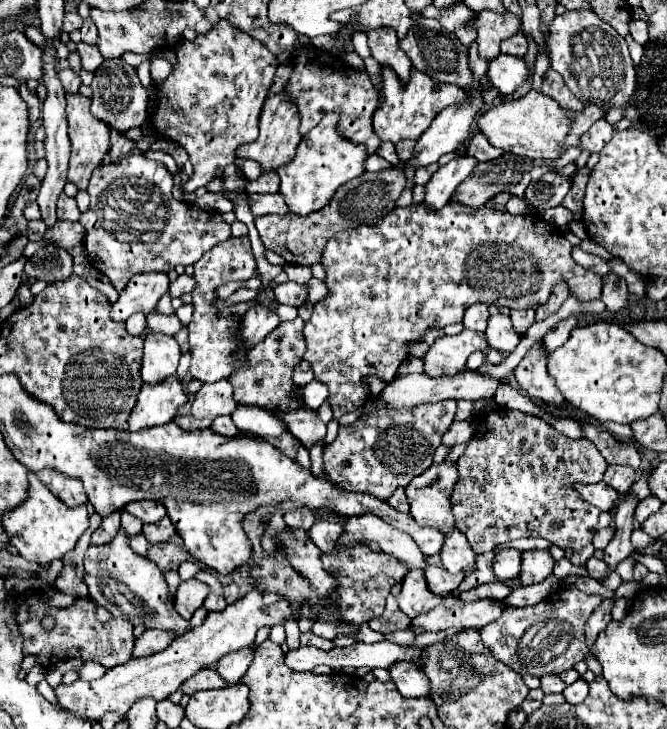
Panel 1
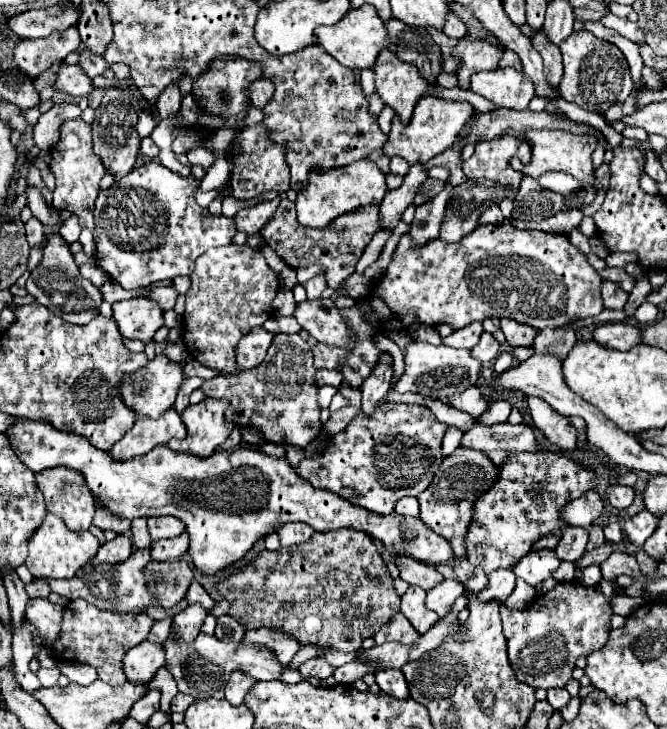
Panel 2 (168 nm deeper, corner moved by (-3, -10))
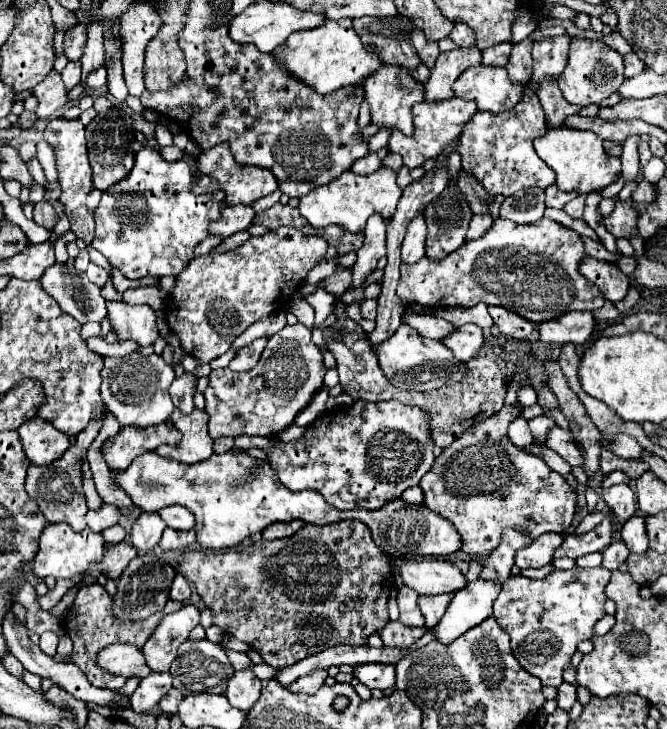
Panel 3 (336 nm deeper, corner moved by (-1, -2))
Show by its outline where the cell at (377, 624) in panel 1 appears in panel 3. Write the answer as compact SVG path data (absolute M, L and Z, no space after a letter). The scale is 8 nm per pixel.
M390 620L382 630L378 630L378 636L386 646L398 646L398 648L410 648L422 634L424 628L402 626L400 620Z

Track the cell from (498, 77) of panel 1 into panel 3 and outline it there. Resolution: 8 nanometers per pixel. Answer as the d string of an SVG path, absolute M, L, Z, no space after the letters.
M472 66L452 84L454 94L462 100L474 100L478 110L502 112L516 106L524 86L508 78L506 68Z

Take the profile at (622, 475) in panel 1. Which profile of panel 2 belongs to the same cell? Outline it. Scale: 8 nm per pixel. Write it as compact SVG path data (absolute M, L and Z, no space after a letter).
M610 484L608 490L606 490L606 498L616 510L626 510L634 502L634 488Z

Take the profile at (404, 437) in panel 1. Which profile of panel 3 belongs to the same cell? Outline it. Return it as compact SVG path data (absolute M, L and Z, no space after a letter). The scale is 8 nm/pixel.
M396 400L354 402L352 406L342 406L332 412L326 412L306 428L306 434L298 442L278 442L270 448L270 438L238 436L234 438L234 444L242 450L264 448L268 452L268 462L274 470L278 470L278 478L286 488L296 492L316 490L326 498L328 504L332 504L338 510L378 510L394 498L400 498L400 494L406 488L416 486L434 464L434 440L430 438L428 414L418 406L406 406Z

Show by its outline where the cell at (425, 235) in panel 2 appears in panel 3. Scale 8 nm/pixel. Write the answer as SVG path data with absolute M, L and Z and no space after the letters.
M418 214L414 222L410 222L404 242L402 242L402 262L414 264L426 252L426 216Z

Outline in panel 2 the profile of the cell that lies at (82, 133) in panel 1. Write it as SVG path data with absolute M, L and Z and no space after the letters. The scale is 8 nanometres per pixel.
M70 120L64 122L60 128L60 140L52 150L52 162L50 170L56 176L56 190L54 190L54 200L52 204L58 210L68 210L74 212L80 220L82 228L94 228L94 202L100 192L100 180L106 174L100 158L92 152L92 136L90 136L90 126L86 122Z

